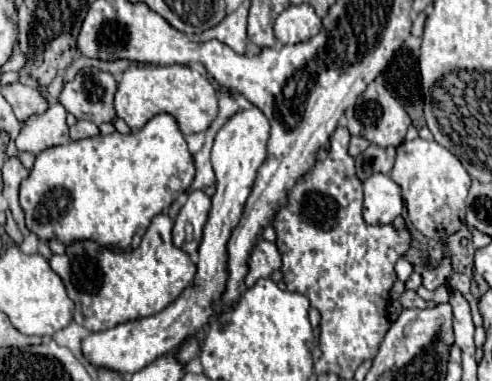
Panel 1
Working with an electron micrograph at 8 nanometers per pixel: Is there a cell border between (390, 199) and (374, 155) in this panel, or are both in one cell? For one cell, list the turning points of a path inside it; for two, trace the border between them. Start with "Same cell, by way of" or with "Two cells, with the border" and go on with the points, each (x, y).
Two cells, with the border (364, 181), (367, 180), (367, 178), (369, 178), (369, 176), (371, 176), (372, 173), (380, 172), (381, 174), (390, 175)

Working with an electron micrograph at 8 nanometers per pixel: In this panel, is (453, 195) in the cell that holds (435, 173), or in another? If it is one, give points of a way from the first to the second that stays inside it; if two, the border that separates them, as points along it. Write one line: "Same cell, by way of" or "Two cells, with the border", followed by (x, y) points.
Same cell, by way of (440, 186)

